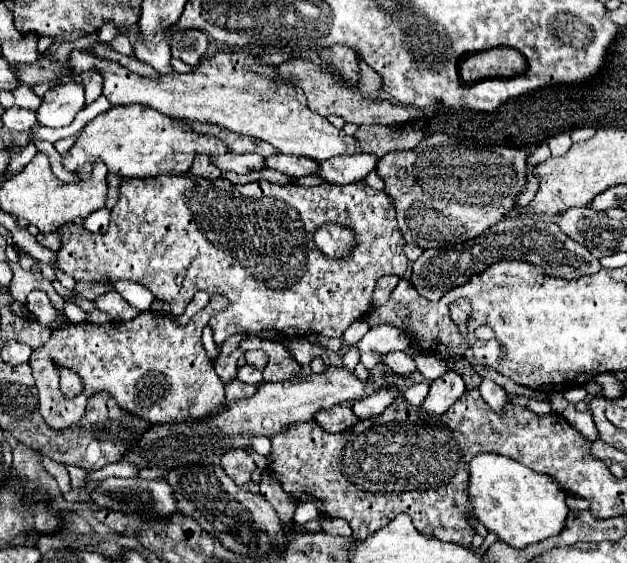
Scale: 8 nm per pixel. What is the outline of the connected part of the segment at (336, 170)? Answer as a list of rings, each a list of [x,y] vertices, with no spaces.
[[[359,153],[355,157],[333,157],[329,161],[321,161],[319,171],[315,175],[319,175],[331,185],[349,185],[363,181],[365,175],[375,169],[375,165],[377,157],[367,153]]]

